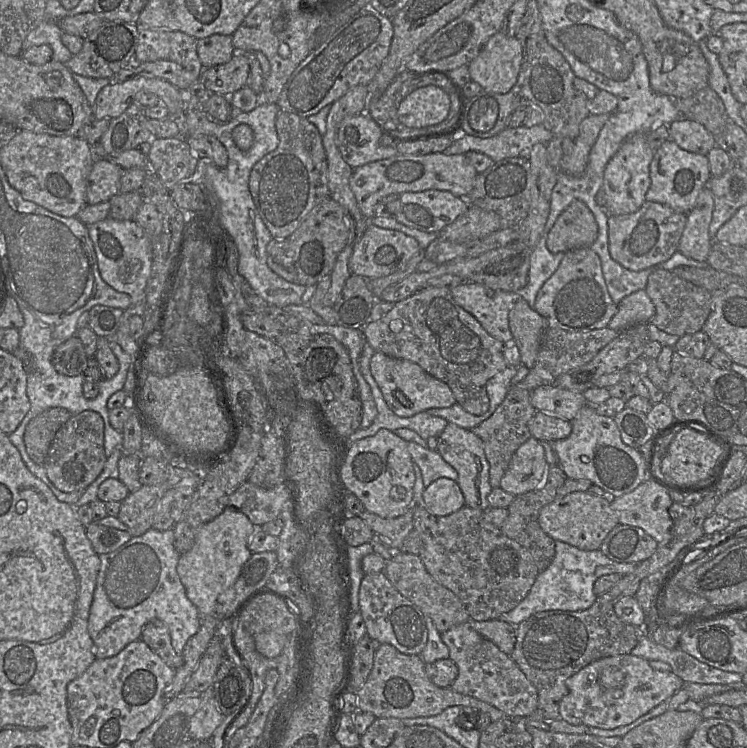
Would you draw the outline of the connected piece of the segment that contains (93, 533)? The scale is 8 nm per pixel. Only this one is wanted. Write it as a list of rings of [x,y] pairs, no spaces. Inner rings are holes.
[[[106,516],[85,528],[86,535],[98,555],[115,551],[132,539],[129,528],[114,516]]]

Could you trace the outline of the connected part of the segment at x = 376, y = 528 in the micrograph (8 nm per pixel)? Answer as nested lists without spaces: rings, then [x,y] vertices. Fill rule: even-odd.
[[[414,507],[409,508],[403,515],[395,518],[382,518],[364,510],[361,517],[373,530],[374,534],[387,539],[392,549],[399,549],[407,535],[413,528]]]

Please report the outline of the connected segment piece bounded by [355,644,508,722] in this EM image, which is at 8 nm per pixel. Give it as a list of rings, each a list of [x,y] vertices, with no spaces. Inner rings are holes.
[[[380,644],[375,650],[371,672],[363,686],[355,693],[357,710],[371,713],[376,718],[429,717],[452,706],[482,711],[492,722],[508,718],[502,711],[486,702],[460,694],[450,687],[436,686],[427,677],[425,662],[420,655],[403,654],[390,644]]]

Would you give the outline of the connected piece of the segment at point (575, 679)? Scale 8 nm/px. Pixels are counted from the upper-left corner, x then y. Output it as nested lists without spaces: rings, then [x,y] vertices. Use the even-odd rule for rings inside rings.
[[[632,654],[591,662],[566,681],[567,694],[559,704],[559,717],[572,725],[614,729],[633,723],[683,688],[685,682],[672,671],[659,671]]]

